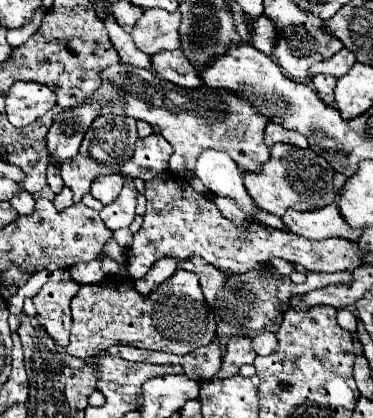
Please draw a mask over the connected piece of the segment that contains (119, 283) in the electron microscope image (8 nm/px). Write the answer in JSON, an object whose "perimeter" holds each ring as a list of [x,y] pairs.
{"perimeter":[[[176,270],[148,296],[138,294],[128,276],[106,276],[96,284],[84,284],[71,302],[71,312],[74,324],[66,352],[76,358],[96,356],[114,344],[132,344],[182,356],[210,344],[216,336],[216,320],[206,304],[198,276],[186,270]]]}

